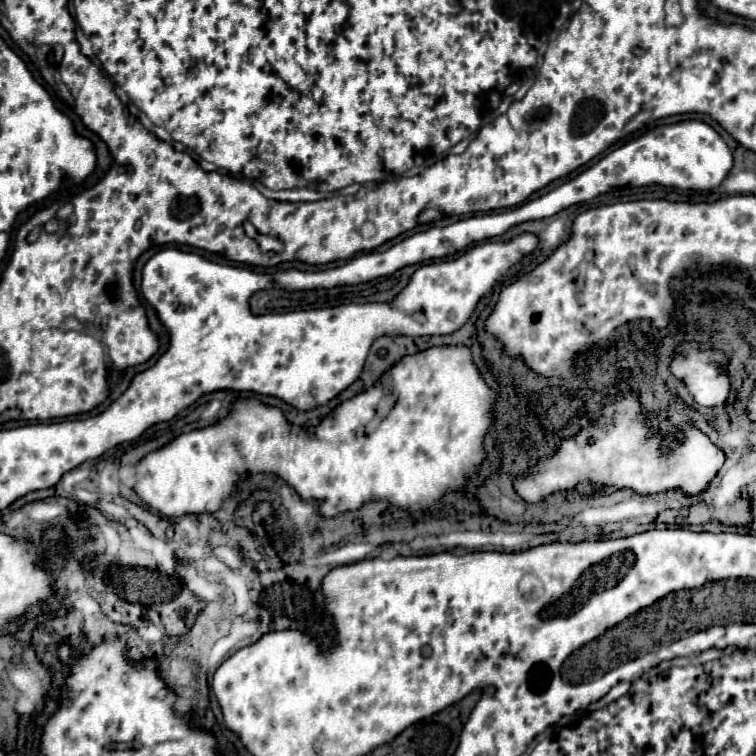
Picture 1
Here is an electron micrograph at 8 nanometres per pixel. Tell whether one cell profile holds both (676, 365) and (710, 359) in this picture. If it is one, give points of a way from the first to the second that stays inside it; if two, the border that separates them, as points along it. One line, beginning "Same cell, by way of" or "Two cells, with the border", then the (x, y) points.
Same cell, by way of (693, 363)

